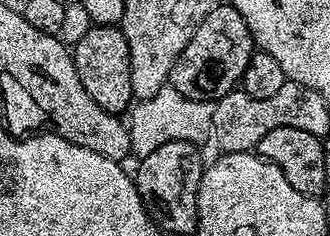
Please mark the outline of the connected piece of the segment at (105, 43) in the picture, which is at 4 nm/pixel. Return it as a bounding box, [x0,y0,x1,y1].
[71,25,134,115]

